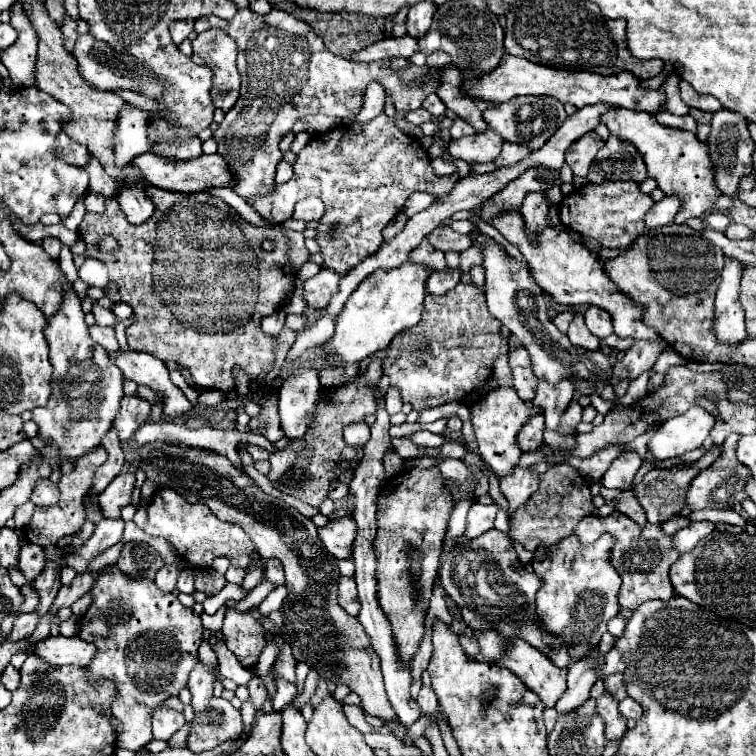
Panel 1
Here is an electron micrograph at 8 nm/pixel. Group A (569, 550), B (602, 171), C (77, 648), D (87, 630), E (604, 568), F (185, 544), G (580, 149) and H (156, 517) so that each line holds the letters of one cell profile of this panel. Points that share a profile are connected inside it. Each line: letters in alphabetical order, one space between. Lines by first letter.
A E
B
C
D
F H
G

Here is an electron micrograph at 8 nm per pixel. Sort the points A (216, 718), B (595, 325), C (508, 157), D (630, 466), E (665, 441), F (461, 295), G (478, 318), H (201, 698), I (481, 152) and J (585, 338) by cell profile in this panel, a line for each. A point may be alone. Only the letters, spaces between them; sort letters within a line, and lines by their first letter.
A
B
C
D
E
F G
H
I
J

